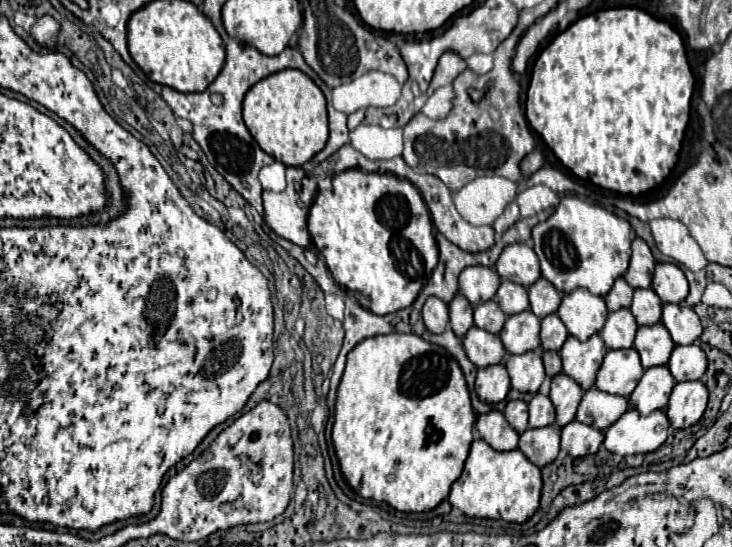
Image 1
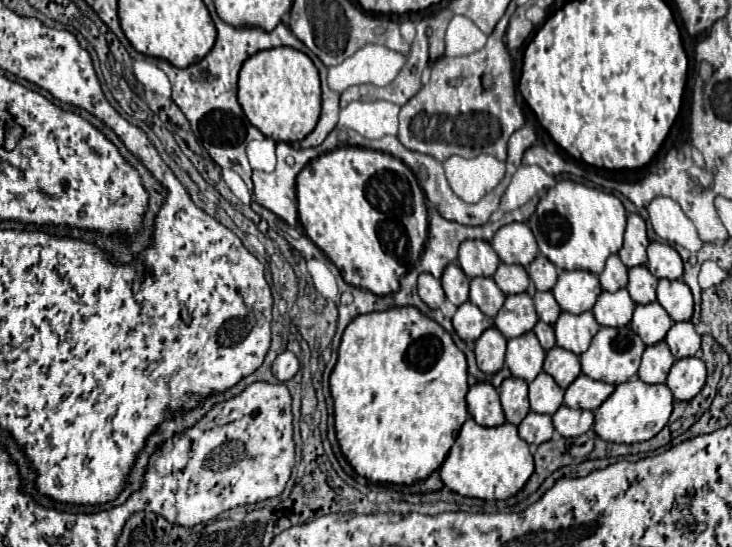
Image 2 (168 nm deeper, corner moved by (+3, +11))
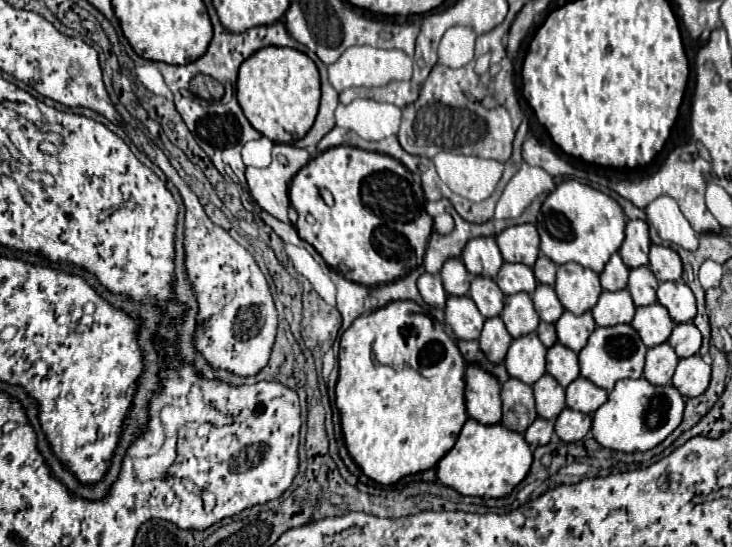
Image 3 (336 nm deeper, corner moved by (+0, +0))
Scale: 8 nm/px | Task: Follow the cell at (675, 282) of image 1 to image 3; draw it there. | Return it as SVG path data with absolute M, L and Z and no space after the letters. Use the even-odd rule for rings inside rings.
M651 245L649 251L651 271L659 281L681 281L681 259L675 249L663 247L663 245Z

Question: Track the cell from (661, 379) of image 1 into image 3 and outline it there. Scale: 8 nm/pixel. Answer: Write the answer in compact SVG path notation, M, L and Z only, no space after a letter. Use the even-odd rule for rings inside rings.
M661 343L647 351L643 377L649 383L653 383L655 387L663 387L665 383L671 381L677 363L679 363L679 359L677 359L673 347L669 343Z

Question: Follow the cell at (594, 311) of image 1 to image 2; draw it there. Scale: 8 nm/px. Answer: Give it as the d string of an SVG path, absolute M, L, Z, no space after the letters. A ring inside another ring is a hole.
M562 270L556 286L552 288L560 308L574 314L592 310L600 292L598 276L588 270Z

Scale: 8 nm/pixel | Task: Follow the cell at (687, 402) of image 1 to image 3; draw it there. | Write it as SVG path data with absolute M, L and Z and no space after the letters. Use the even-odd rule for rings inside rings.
M699 355L681 359L675 375L673 375L673 387L681 391L683 397L699 397L705 393L711 381L711 367L699 359Z

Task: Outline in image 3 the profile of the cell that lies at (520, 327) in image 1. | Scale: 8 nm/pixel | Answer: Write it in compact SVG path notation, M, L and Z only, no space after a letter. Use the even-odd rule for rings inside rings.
M527 293L509 295L505 299L505 309L501 313L501 319L513 339L519 339L521 335L529 335L537 331L539 315L533 309L533 301Z

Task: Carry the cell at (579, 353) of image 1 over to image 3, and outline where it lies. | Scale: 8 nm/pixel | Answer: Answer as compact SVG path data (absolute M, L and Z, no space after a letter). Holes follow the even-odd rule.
M565 311L561 315L561 319L555 323L559 343L569 347L575 353L579 353L585 347L589 335L595 331L595 327L597 327L595 319L589 311L583 315L573 315L571 311Z

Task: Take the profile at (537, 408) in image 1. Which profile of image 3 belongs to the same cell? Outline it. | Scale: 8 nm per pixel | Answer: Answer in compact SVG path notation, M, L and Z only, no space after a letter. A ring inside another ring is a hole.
M543 375L533 385L533 391L539 417L549 421L557 419L557 415L565 409L565 389L551 375Z

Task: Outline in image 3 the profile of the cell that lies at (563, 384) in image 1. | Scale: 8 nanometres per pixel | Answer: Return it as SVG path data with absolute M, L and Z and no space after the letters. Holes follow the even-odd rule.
M555 343L547 351L547 373L561 385L567 387L571 381L579 377L579 361L577 355L563 347L561 343Z

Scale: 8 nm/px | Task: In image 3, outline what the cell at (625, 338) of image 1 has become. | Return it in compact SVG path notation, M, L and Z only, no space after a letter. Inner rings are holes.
M627 289L613 291L613 293L603 291L597 305L591 309L591 313L599 327L615 327L633 321L635 303Z

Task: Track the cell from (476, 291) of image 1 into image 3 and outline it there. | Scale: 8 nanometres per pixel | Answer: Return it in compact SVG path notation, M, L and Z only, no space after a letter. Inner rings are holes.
M489 237L471 239L463 249L461 261L471 275L475 277L481 275L481 277L491 277L491 279L497 277L497 271L503 265L499 247L495 239L489 239Z

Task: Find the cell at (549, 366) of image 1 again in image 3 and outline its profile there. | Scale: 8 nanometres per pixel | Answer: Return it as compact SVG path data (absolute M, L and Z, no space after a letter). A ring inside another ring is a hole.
M539 323L539 327L537 327L537 335L539 335L541 343L543 343L547 349L549 349L549 347L553 347L553 345L557 343L555 325L551 325L551 323Z

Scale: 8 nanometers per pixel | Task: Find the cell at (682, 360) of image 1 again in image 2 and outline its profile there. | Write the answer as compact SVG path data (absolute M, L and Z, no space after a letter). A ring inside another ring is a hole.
M690 320L672 324L672 328L668 330L668 336L666 336L666 342L676 358L694 356L700 350L700 334L696 332L696 328Z

